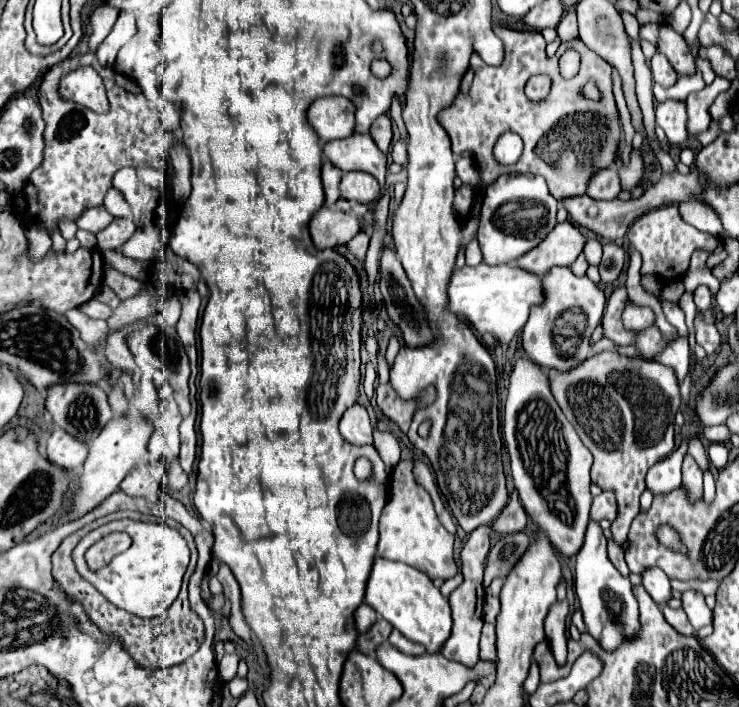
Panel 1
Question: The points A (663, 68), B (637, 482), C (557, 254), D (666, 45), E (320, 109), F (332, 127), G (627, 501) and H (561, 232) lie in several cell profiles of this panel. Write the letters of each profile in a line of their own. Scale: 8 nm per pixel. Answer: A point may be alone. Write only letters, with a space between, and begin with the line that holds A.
A
B G
C H
D
E F

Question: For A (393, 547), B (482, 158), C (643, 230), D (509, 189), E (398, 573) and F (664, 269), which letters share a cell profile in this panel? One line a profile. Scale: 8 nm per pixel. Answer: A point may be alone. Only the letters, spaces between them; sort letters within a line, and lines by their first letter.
A
B
C F
D
E

